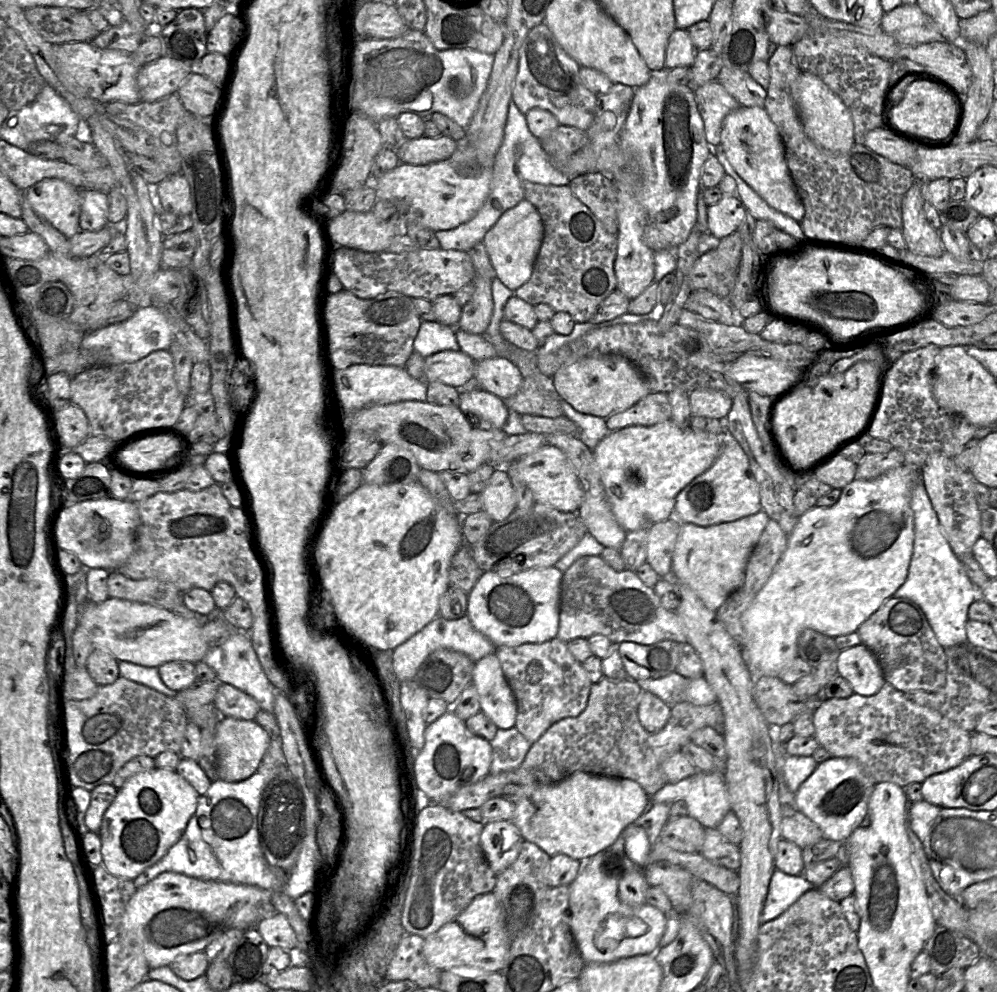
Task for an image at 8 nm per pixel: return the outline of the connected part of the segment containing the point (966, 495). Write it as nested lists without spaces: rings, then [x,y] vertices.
[[[942,452],[931,453],[920,471],[941,530],[953,553],[959,560],[973,556],[973,546],[981,537],[981,525],[979,505],[974,495],[975,480],[971,472],[957,467],[953,458]]]

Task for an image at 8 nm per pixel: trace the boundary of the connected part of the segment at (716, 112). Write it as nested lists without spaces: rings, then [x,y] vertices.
[[[718,81],[706,83],[694,91],[707,142],[719,146],[723,120],[740,104]]]

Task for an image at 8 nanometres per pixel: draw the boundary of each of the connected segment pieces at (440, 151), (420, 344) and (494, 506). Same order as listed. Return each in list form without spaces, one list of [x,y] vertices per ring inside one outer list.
[[[422,136],[416,139],[407,139],[397,150],[400,162],[412,165],[425,165],[443,161],[452,156],[458,142],[449,136],[438,138]]]
[[[428,320],[422,321],[413,348],[424,358],[445,350],[460,350],[455,328]]]
[[[496,468],[487,486],[480,493],[482,510],[494,522],[509,517],[517,508],[517,497],[511,478],[505,468]]]

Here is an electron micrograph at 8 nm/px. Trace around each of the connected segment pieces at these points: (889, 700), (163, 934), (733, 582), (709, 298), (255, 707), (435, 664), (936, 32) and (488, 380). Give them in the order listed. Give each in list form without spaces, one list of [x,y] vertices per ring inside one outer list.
[[[890,684],[872,696],[853,693],[848,698],[825,699],[814,711],[814,736],[832,757],[855,759],[876,784],[894,783],[905,789],[912,783],[922,784],[929,776],[958,766],[970,756],[971,734],[931,708],[911,701],[905,693]]]
[[[164,872],[160,874],[157,878],[146,884],[145,886],[137,889],[136,893],[129,900],[125,908],[125,911],[122,915],[121,922],[118,927],[118,934],[124,931],[127,936],[133,937],[133,940],[142,947],[143,954],[147,960],[150,969],[158,968],[161,966],[167,966],[170,965],[178,956],[204,951],[205,948],[214,939],[216,939],[226,930],[241,929],[246,931],[250,928],[256,927],[262,919],[272,916],[274,913],[276,913],[276,910],[274,910],[274,906],[271,905],[271,896],[272,893],[270,891],[259,888],[257,886],[233,884],[219,881],[205,881],[189,877],[184,874]]]
[[[761,509],[738,520],[707,527],[682,523],[672,557],[671,579],[688,585],[708,609],[716,611],[742,586],[749,556],[769,519]]]
[[[708,290],[692,291],[685,302],[684,309],[696,313],[706,320],[724,325],[743,324],[739,315],[732,310],[726,300],[717,297]]]
[[[221,684],[218,688],[213,705],[222,717],[242,720],[254,720],[261,707],[247,693],[230,684]]]
[[[438,649],[431,653],[420,666],[415,681],[427,693],[429,698],[444,700],[453,705],[465,687],[472,683],[475,662],[466,654],[451,649]]]
[[[918,4],[901,5],[890,12],[884,12],[880,27],[900,45],[945,41],[937,24]]]
[[[506,355],[477,361],[474,377],[480,381],[483,390],[507,400],[521,388],[524,378],[518,367]]]

